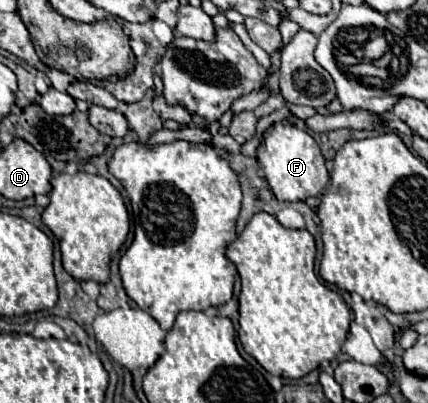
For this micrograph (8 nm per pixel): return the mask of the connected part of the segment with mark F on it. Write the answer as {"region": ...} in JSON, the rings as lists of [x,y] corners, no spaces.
{"region":[[[276,122],[272,124],[266,132],[264,132],[264,140],[258,148],[258,162],[260,162],[260,168],[264,170],[264,176],[274,192],[274,196],[282,202],[296,202],[296,200],[306,200],[310,196],[318,196],[322,194],[322,190],[328,186],[330,182],[330,176],[328,176],[328,170],[326,170],[326,160],[316,144],[316,140],[292,126],[292,124],[282,124],[282,122]]]}

